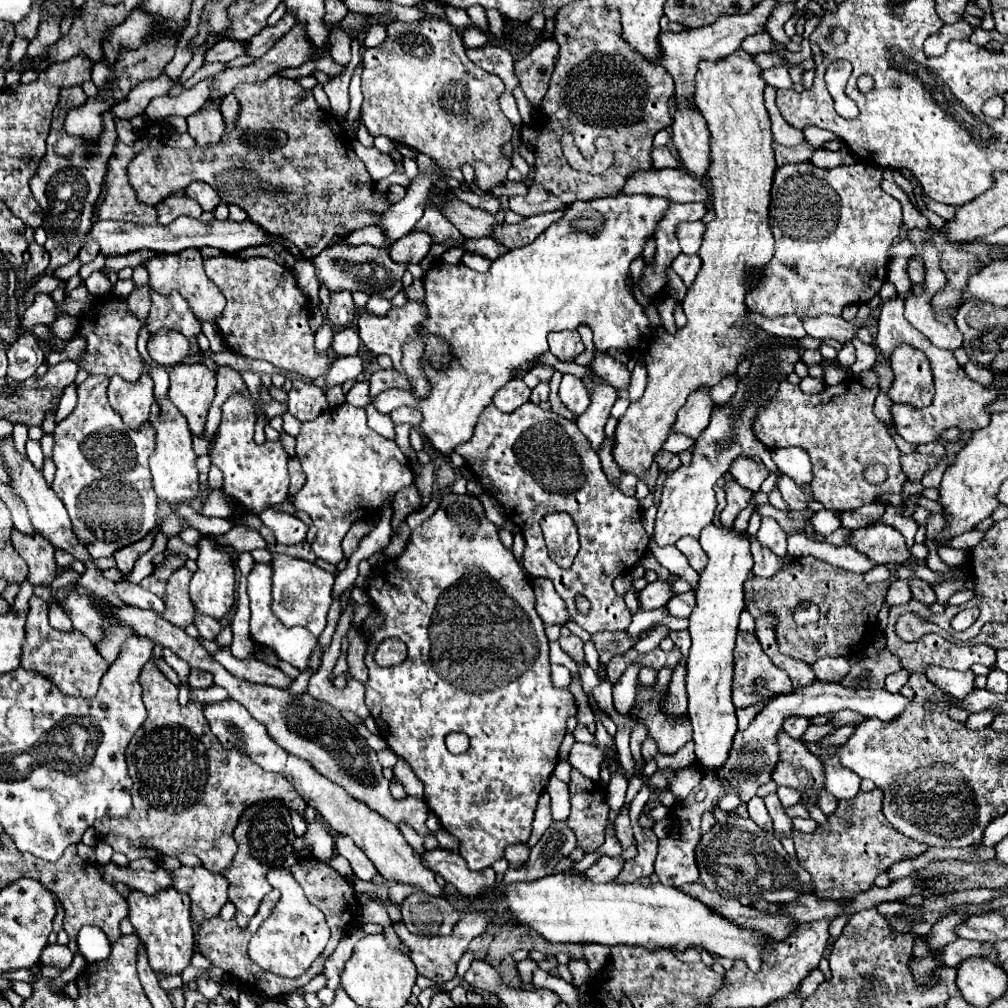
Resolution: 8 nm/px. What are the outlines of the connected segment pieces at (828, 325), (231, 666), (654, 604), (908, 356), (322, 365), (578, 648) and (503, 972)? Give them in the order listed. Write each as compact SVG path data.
M828 314L816 316L816 318L804 316L802 324L804 324L804 330L806 330L808 336L820 338L820 340L834 338L840 344L850 342L856 336L856 330L858 330L858 326L854 322L846 322L838 316L828 316Z
M218 650L212 654L212 658L216 662L220 662L232 676L236 676L240 680L248 680L254 684L270 684L270 686L278 686L278 688L284 688L292 682L278 668L268 666L264 662L258 662L256 658L236 660L230 650Z
M652 582L648 584L644 590L640 590L638 594L638 602L640 602L640 608L642 610L656 610L656 608L662 608L666 606L666 602L672 598L670 594L670 586L666 582Z
M906 344L898 346L892 354L892 372L894 386L888 390L888 396L894 402L908 402L918 408L932 402L932 370L922 350Z
M230 254L206 258L204 268L206 268L208 278L220 288L220 292L226 298L226 308L216 318L216 326L220 328L224 342L232 352L240 352L242 356L248 356L248 358L260 358L260 360L274 364L276 368L294 370L294 372L300 372L300 374L310 376L310 378L318 378L320 374L328 372L330 362L336 358L336 354L332 350L328 350L324 356L316 354L314 334L308 326L308 306L306 306L308 300L300 292L294 276L290 274L292 272L290 268L286 268L270 258L264 258L264 256L240 260L240 258L234 258Z
M570 634L568 638L562 636L558 642L560 642L562 650L568 652L576 662L582 662L582 660L584 660L584 652L582 652L582 644L584 644L584 642L582 642L578 636L574 636L574 634Z
M508 955L502 960L500 966L498 967L498 972L501 980L506 984L512 985L511 988L522 988L524 990L535 990L531 984L531 989L529 985L521 981L517 974L517 963L511 955Z

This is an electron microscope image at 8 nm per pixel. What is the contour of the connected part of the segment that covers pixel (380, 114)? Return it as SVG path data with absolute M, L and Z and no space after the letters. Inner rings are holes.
M424 18L408 24L402 20L392 20L386 26L384 44L364 50L362 66L362 118L372 136L384 134L398 144L402 142L430 156L438 166L448 170L470 164L476 172L480 188L486 192L506 180L510 162L500 156L500 146L512 138L512 124L498 106L498 98L504 92L504 82L470 62L458 28L438 18Z

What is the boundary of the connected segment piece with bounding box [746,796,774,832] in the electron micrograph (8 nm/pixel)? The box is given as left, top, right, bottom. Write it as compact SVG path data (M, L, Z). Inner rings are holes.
M754 796L746 806L748 806L750 818L752 818L760 828L772 832L772 826L774 826L774 824L772 824L772 818L770 818L770 814L768 814L768 810L766 810L764 800L762 800L760 796Z

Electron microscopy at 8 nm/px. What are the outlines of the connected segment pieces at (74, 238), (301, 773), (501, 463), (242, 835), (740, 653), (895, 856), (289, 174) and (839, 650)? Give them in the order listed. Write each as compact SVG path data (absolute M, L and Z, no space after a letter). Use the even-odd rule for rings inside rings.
M164 74L164 76L160 76L160 80L148 80L148 84L140 84L140 88L132 88L132 96L128 96L128 100L124 100L124 104L116 104L114 110L104 114L104 132L100 132L100 144L96 146L96 156L84 156L84 144L80 144L80 140L76 140L76 136L68 136L68 132L64 132L66 112L84 104L84 100L88 100L88 96L84 94L84 90L80 86L64 88L60 92L60 102L58 102L58 108L54 110L52 130L46 140L46 144L48 144L46 156L42 158L38 172L30 180L30 188L34 192L34 198L38 200L38 204L44 210L44 224L42 226L48 234L46 250L50 254L50 266L46 270L48 274L52 274L54 268L64 266L70 260L74 260L82 248L84 236L90 232L94 202L100 196L108 158L110 158L114 142L116 142L114 118L132 120L134 116L138 116L146 110L146 106L150 104L152 98L166 96L176 84L180 84L180 78L172 80L170 76Z
M236 700L204 704L204 716L212 728L212 734L226 748L240 748L260 768L264 768L268 772L278 772L288 782L292 782L292 786L304 798L304 802L308 806L312 806L324 818L324 822L330 828L334 828L338 834L350 836L366 852L366 856L376 864L378 872L384 878L398 880L402 884L416 884L432 896L442 894L442 888L436 884L434 874L420 864L420 856L406 842L406 838L402 836L398 826L388 824L388 820L384 820L384 816L380 816L378 812L372 812L362 800L348 796L348 792L344 792L344 788L340 788L340 786L332 784L332 780L320 776L320 772L316 772L316 768L312 768L312 764L308 764L308 760L300 760L300 756L292 756L290 752L284 752L284 748L280 748L272 740L272 736L268 736L268 730L264 728L264 724L254 720L242 704L238 704Z
M532 402L510 414L490 404L478 416L472 440L460 444L456 452L472 468L478 482L498 500L506 516L520 526L526 540L522 566L532 578L550 578L554 582L556 592L568 606L570 620L590 634L626 630L630 626L630 610L612 588L612 580L628 572L648 550L650 536L642 526L644 508L640 500L623 495L609 484L598 454L592 454L590 442L578 426ZM558 510L572 516L580 536L580 550L568 570L556 566L549 557L540 530L540 520ZM576 594L584 594L594 606L586 616L576 612Z
M260 800L242 812L238 826L234 830L234 840L238 842L238 852L234 856L232 866L222 872L222 876L226 876L226 880L230 882L228 898L236 906L238 926L244 928L248 924L248 920L256 914L262 898L272 890L272 886L266 880L266 872L284 864L288 854L292 852L294 838L296 838L296 834L290 826L288 808L284 808L284 804L280 804L280 800ZM264 822L266 822L268 830L264 830Z
M738 632L738 642L734 648L734 684L732 684L732 702L738 708L750 706L760 702L762 698L770 698L772 694L788 694L792 692L792 682L788 680L788 674L772 664L772 660L762 652L760 642L754 634Z
M880 788L858 792L852 800L840 800L836 812L814 832L806 834L796 828L792 830L798 862L812 874L814 894L818 898L852 898L868 890L874 878L886 872L894 862L918 856L928 848L906 838L888 824L882 812L882 796L884 792L880 792Z
M276 74L260 84L240 84L240 88L234 88L234 96L240 102L240 118L236 122L236 128L228 136L224 136L220 144L208 144L208 148L194 146L190 150L162 146L146 148L136 154L136 158L128 166L128 176L140 202L158 204L170 194L184 190L192 180L202 180L210 184L224 202L240 206L248 214L248 218L260 224L266 232L292 240L308 260L320 254L334 238L348 238L354 230L376 224L380 216L384 216L388 206L392 206L388 192L376 192L366 166L352 150L350 138L344 134L344 126L336 120L336 116L320 110L312 96L312 90L302 88L296 80L288 80ZM270 130L284 130L288 134L288 142L276 148L252 146L248 138L250 134L262 134ZM352 172L360 178L360 184L356 188L352 188L348 182Z
M804 556L804 558L792 558L788 568L782 568L780 572L776 572L776 576L772 578L758 578L752 576L746 580L744 584L744 592L746 592L746 604L748 604L748 594L754 594L754 600L746 606L746 610L758 618L766 612L776 616L776 640L778 640L778 648L782 654L792 656L796 660L802 660L806 664L816 662L818 658L826 658L826 656L858 656L868 644L872 644L874 640L874 632L876 632L876 620L878 620L878 610L884 602L888 584L866 584L864 582L864 574L856 574L844 568L834 568L832 564L818 560L814 556ZM802 604L814 604L818 608L818 618L816 622L806 622L806 624L796 624L794 620L794 610Z

